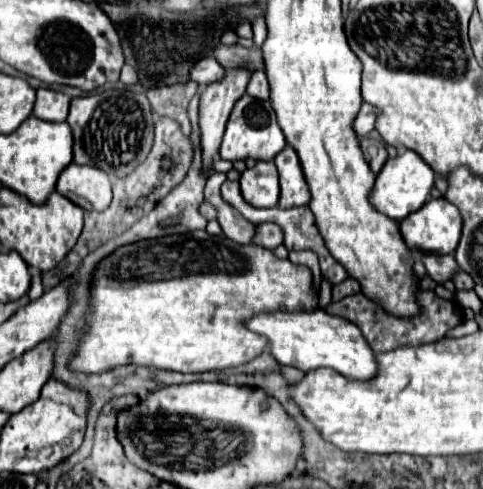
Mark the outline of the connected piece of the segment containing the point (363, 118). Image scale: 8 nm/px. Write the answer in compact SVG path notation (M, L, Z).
M362 103L360 113L354 119L354 131L358 137L368 135L374 129L374 121L376 121L376 109L368 103Z

